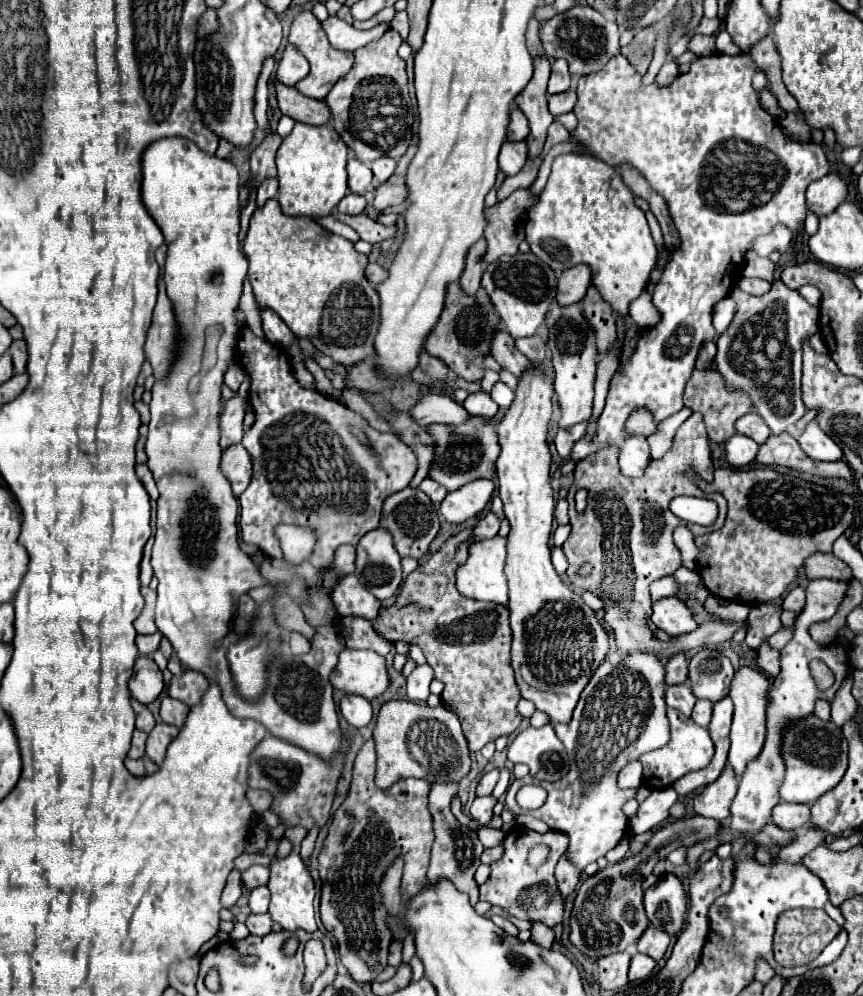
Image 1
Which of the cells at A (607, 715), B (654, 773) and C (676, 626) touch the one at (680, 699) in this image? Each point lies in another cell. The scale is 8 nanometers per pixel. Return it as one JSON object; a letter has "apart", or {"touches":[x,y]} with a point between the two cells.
{"A":{"touches":[664,697]},"B":{"touches":[679,711]},"C":"apart"}

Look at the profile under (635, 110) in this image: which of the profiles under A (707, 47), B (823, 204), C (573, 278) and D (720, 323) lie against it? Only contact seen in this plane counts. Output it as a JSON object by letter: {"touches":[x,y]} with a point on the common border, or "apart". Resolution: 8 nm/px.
{"A":{"touches":[707,55]},"B":{"touches":[809,185]},"C":"apart","D":{"touches":[711,316]}}

